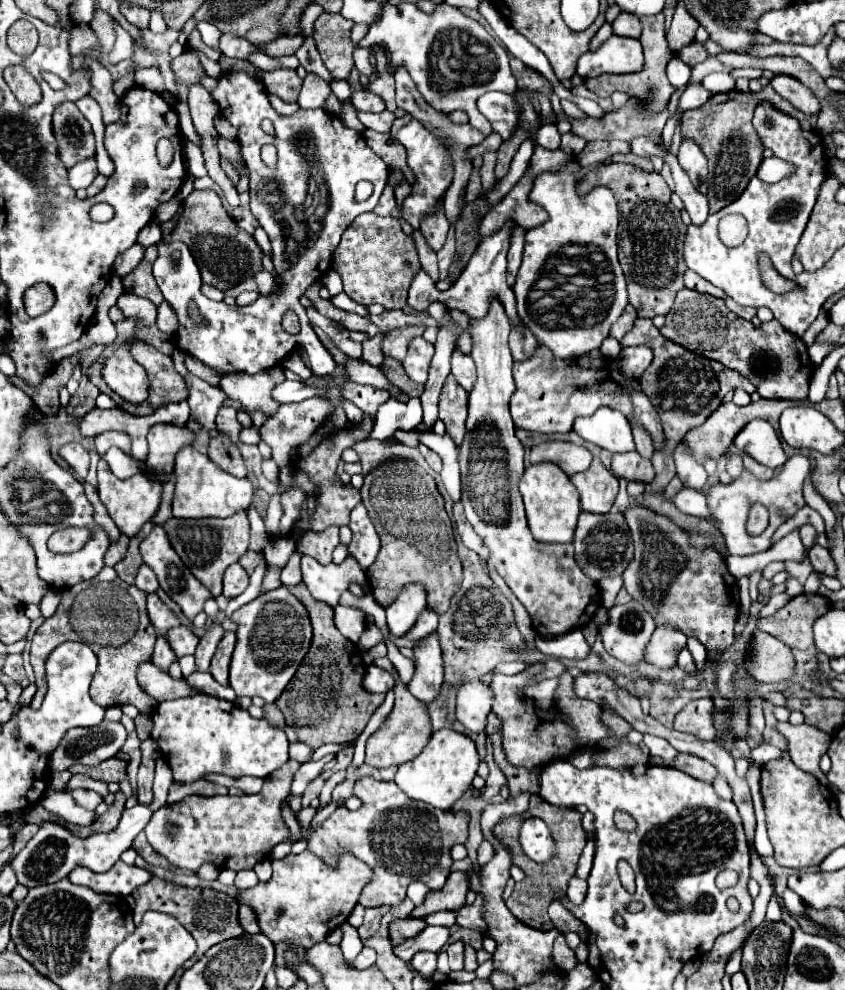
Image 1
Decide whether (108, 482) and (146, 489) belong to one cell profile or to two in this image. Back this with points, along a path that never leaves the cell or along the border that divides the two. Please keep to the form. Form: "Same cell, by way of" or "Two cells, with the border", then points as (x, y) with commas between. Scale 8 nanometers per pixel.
Same cell, by way of (124, 497)

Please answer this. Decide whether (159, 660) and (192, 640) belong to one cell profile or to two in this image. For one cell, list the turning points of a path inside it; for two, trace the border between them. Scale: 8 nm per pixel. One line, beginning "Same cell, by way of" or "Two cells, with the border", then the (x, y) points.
Two cells, with the border (165, 633), (166, 641), (169, 641), (169, 644), (171, 645), (171, 648), (173, 648), (174, 653), (177, 655), (178, 659)

